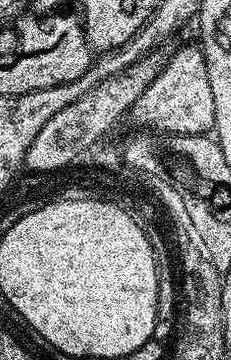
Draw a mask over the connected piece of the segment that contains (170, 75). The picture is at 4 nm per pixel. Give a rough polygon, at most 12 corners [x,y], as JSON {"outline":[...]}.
{"outline":[[201,45],[182,46],[132,111],[167,134],[214,129]]}

